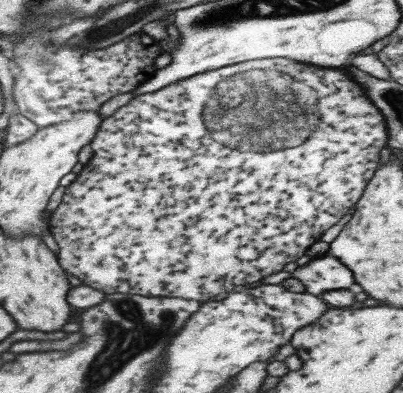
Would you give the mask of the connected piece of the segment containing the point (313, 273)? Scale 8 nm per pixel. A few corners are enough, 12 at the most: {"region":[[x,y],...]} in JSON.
{"region":[[325,253],[297,267],[291,279],[319,297],[347,289],[351,271]]}

